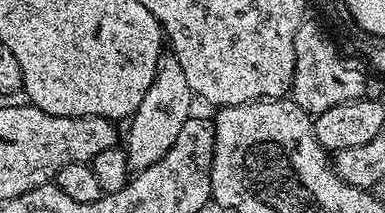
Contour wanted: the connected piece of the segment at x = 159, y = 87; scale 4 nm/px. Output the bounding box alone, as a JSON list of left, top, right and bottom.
[124,54,194,172]

